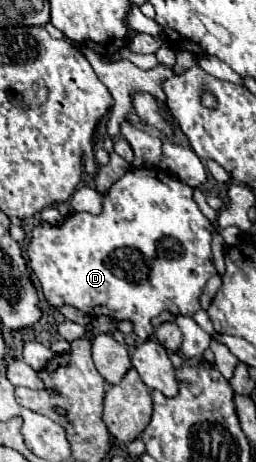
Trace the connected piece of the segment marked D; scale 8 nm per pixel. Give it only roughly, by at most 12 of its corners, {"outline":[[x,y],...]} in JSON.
{"outline":[[131,169],[35,227],[51,307],[195,315],[215,273],[193,187]]}

